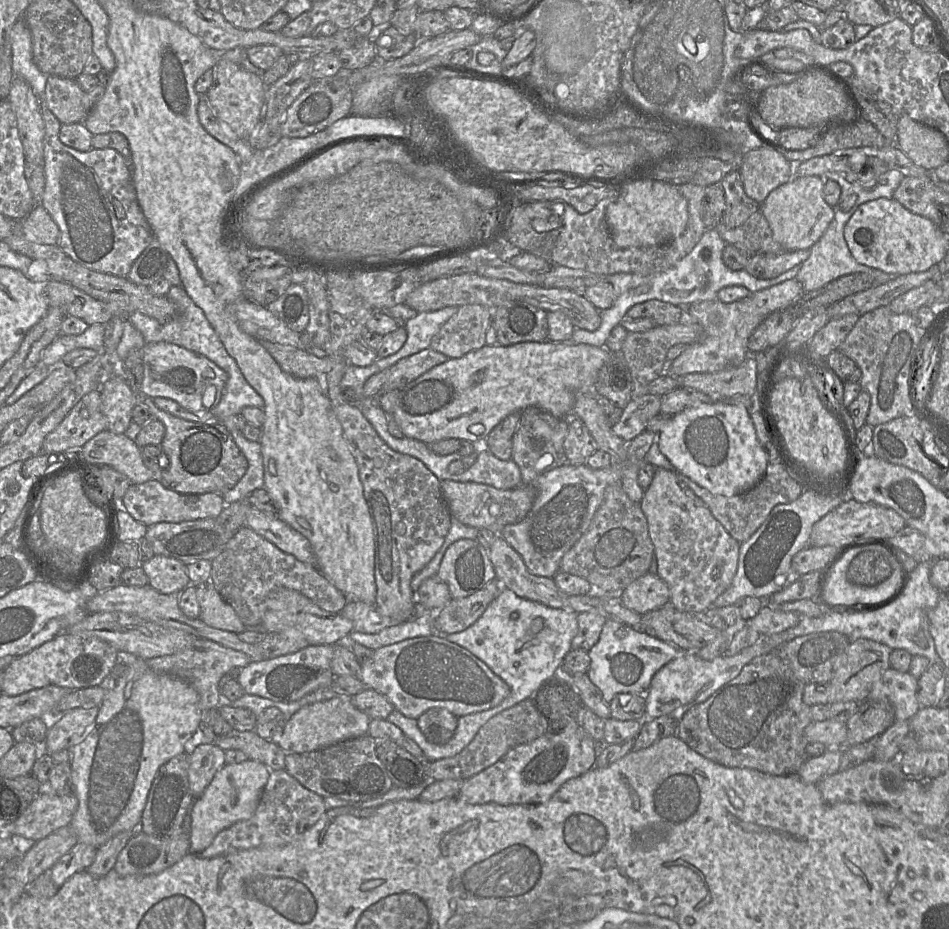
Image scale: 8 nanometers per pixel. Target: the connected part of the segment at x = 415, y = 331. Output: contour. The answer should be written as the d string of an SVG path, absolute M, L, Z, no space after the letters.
M448 306L436 311L419 312L406 321L407 340L400 350L385 357L378 358L373 364L380 371L389 369L400 359L418 353L428 347L434 335L458 310L456 306Z

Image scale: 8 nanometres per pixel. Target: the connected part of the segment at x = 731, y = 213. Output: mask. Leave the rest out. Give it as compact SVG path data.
M739 171L728 173L721 179L719 185L723 189L725 198L725 211L721 223L727 228L739 227L760 210L760 204L744 192Z

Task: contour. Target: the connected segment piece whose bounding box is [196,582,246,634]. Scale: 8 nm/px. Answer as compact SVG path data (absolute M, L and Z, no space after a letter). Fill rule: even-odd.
M212 583L199 584L197 599L200 605L199 618L208 626L236 634L245 631L246 626L234 608L224 600Z

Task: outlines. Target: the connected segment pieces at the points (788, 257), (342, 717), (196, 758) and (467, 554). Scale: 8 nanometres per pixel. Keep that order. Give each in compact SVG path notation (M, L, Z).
M810 249L796 250L781 254L757 254L748 259L744 270L757 279L772 279L796 265L801 265L809 255Z
M336 695L331 699L303 706L287 720L279 737L274 735L269 740L273 740L286 753L305 753L366 735L372 719L356 708L351 698Z
M214 743L194 744L189 749L188 781L192 796L198 798L225 764L225 751Z
M472 539L457 540L448 547L437 575L448 585L452 599L467 597L496 578L488 550L481 546L477 540Z

